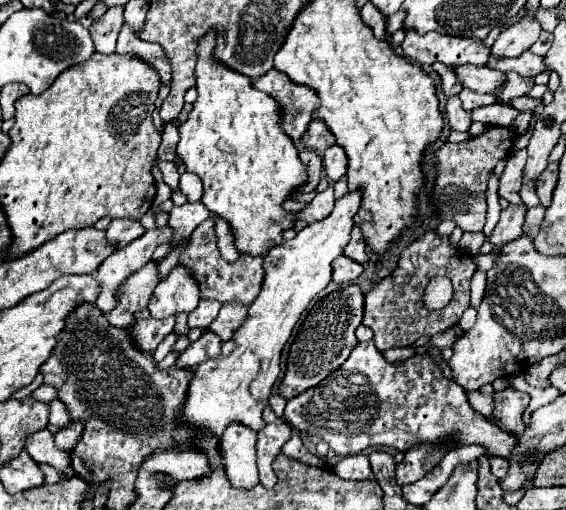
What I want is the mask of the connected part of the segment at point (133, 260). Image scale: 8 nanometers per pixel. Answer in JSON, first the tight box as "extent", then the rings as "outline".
{"extent":[96,226,172,314],"outline":[[[170,226],[164,228],[164,232],[156,232],[154,228],[146,230],[132,244],[124,246],[122,250],[116,250],[100,264],[96,280],[100,282],[102,292],[96,300],[96,308],[102,314],[108,314],[112,312],[112,308],[116,308],[120,298],[120,286],[128,280],[128,276],[132,276],[152,260],[152,252],[156,250],[156,246],[168,244],[170,238],[172,238]]]}

